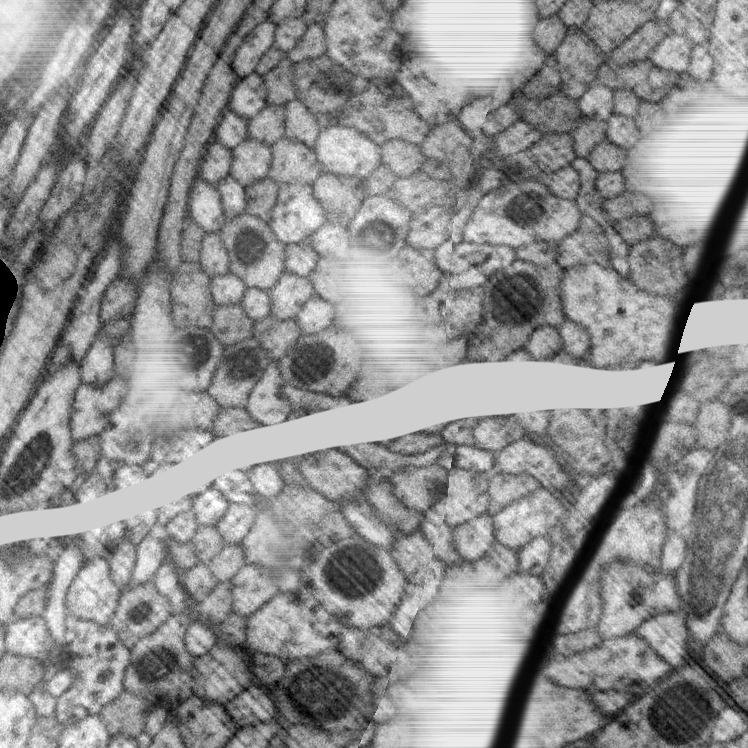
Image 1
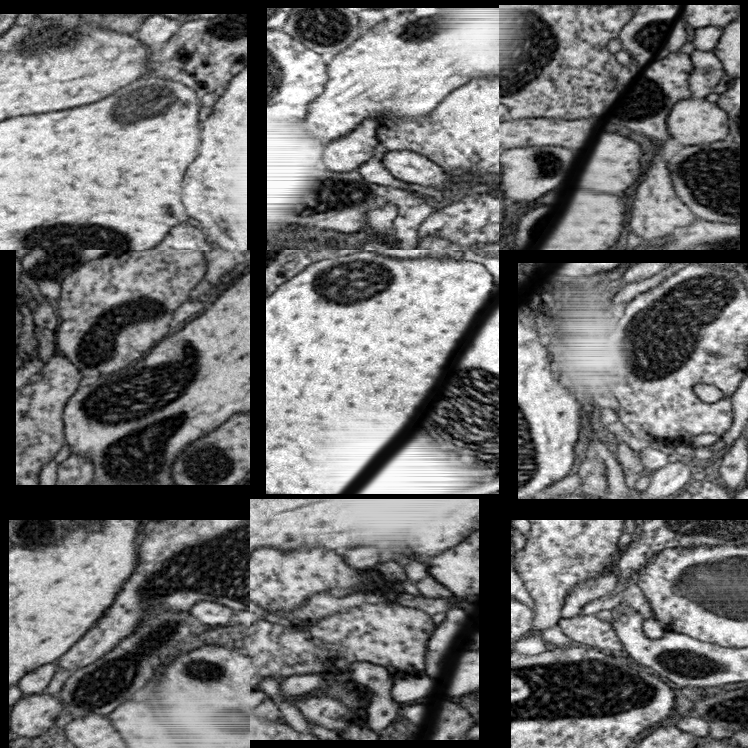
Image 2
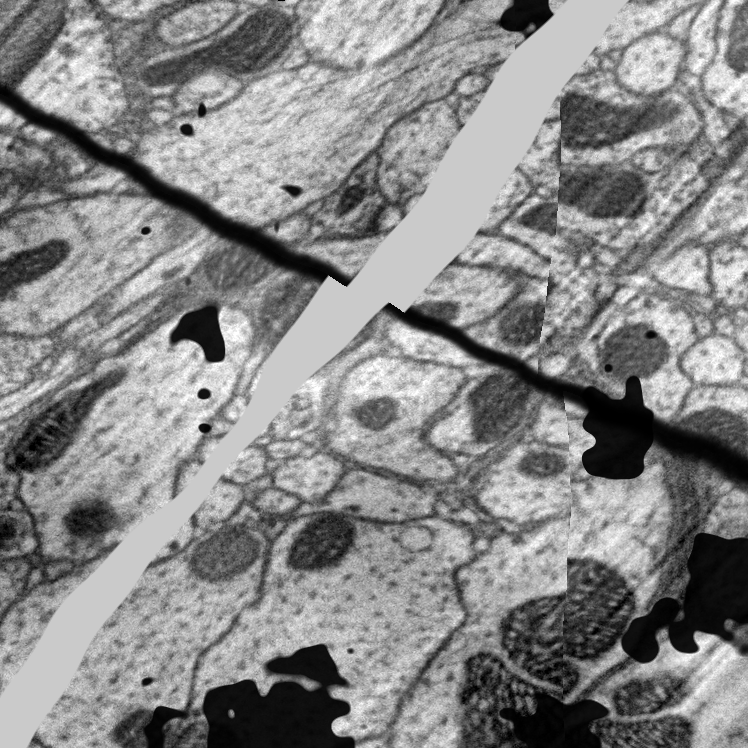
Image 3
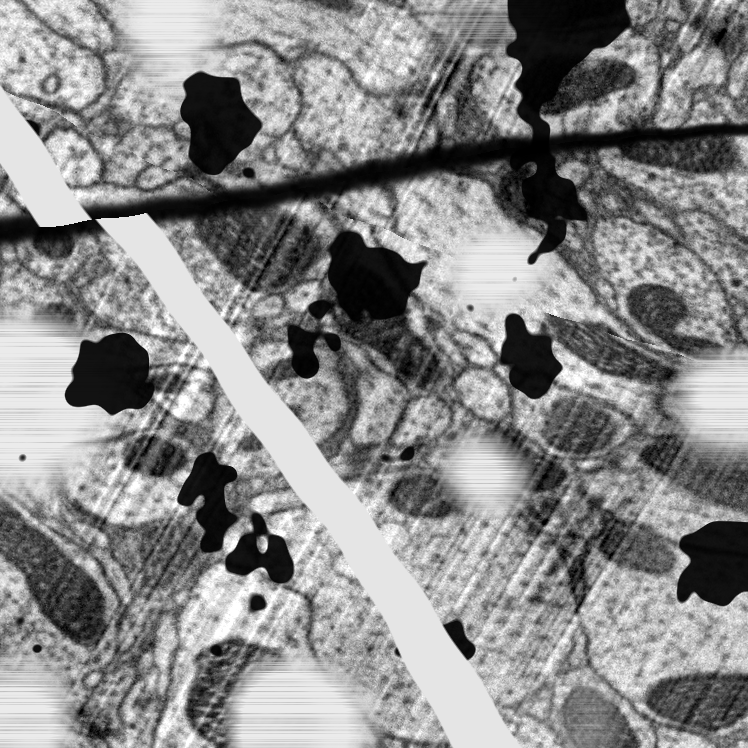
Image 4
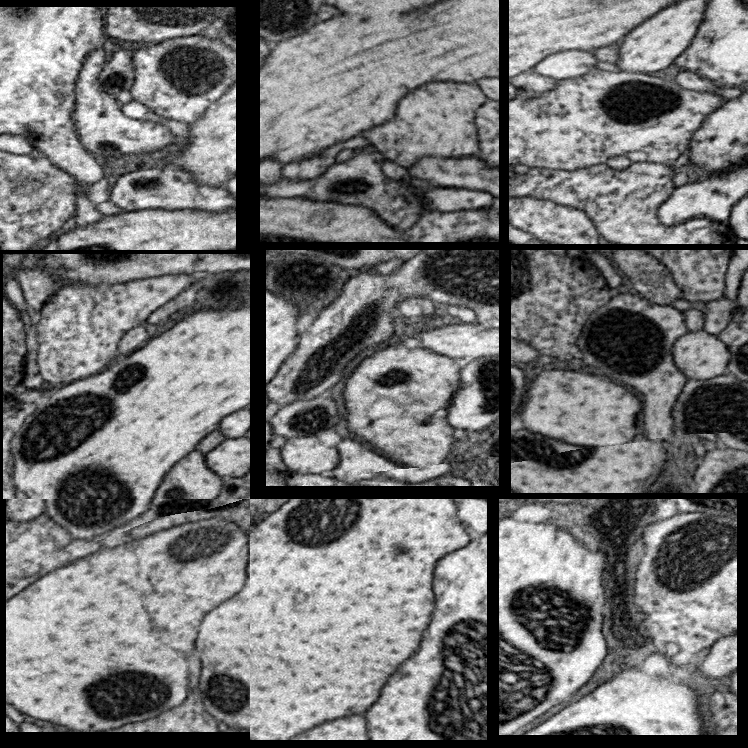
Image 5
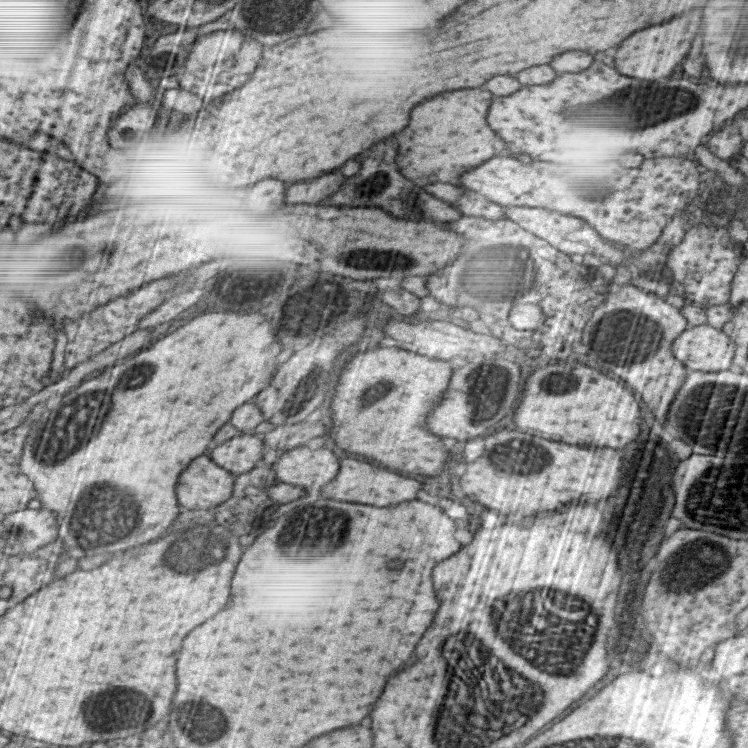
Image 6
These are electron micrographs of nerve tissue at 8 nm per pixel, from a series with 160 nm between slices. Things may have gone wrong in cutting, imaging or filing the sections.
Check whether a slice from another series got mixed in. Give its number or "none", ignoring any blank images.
1

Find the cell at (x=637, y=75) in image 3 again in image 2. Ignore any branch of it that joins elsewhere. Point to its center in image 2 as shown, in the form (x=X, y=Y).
(x=435, y=530)

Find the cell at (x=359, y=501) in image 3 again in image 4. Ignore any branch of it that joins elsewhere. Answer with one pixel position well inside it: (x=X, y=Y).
(x=381, y=401)

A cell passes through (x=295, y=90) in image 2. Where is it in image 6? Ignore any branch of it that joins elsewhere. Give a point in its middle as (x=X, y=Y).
(x=217, y=63)

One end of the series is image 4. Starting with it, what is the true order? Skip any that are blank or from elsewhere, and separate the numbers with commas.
4, 2, 5, 6, 3

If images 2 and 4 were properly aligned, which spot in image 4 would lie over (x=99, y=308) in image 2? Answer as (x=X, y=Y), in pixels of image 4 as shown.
(x=694, y=301)

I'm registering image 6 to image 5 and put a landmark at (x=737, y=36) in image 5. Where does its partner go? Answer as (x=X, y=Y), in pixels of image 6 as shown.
(x=746, y=37)

